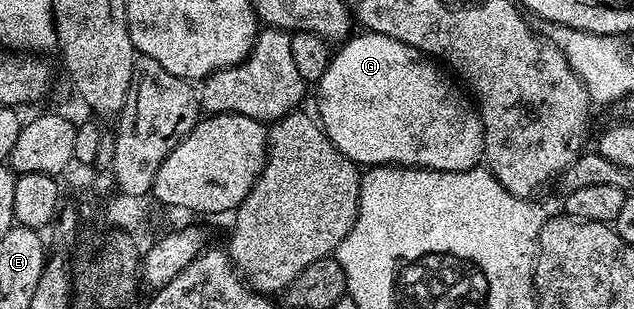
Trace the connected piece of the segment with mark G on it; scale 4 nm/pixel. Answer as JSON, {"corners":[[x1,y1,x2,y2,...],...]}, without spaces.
{"corners":[[378,33,362,34,354,34,340,46,344,46,340,51,336,50,332,54,329,69,325,69,325,77,321,77,317,84,317,90,319,90,319,115,317,114,317,119,327,136,333,141,333,145,337,145,337,149,341,149,341,153,345,153,345,157,349,157,357,165,428,167,430,171,468,171,470,167,480,166,484,162,483,122,479,119,478,110,473,106,472,100,470,98,467,100,459,92,460,84,432,56,413,49,408,43,402,43,393,37,385,37]]}

